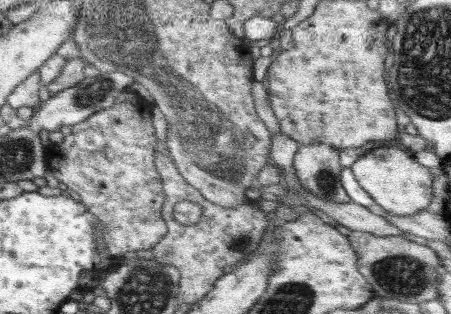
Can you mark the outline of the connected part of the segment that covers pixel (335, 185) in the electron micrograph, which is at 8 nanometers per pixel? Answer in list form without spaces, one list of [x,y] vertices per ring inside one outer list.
[[[324,143],[300,146],[293,163],[296,178],[306,192],[324,202],[351,201],[340,181],[338,149]]]

